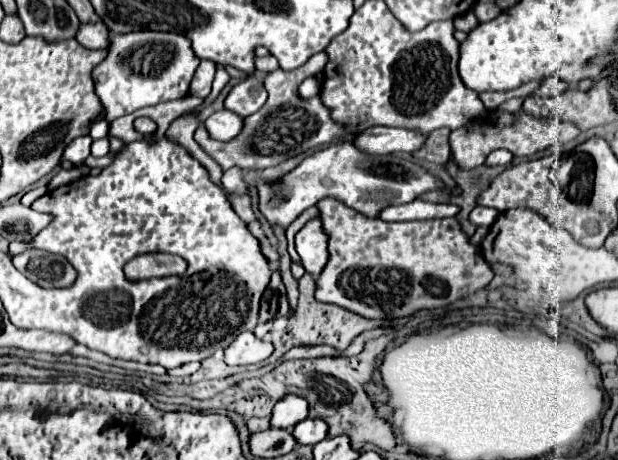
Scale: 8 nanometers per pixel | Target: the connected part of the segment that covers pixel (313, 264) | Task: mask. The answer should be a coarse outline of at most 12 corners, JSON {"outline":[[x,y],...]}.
{"outline":[[320,218],[296,234],[296,252],[318,278],[328,262],[328,238]]}

